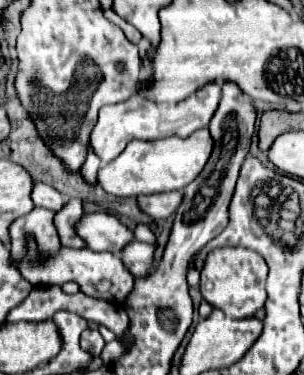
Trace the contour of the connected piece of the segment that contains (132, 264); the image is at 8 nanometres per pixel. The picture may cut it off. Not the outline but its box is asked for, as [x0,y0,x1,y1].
[121,242,155,278]

